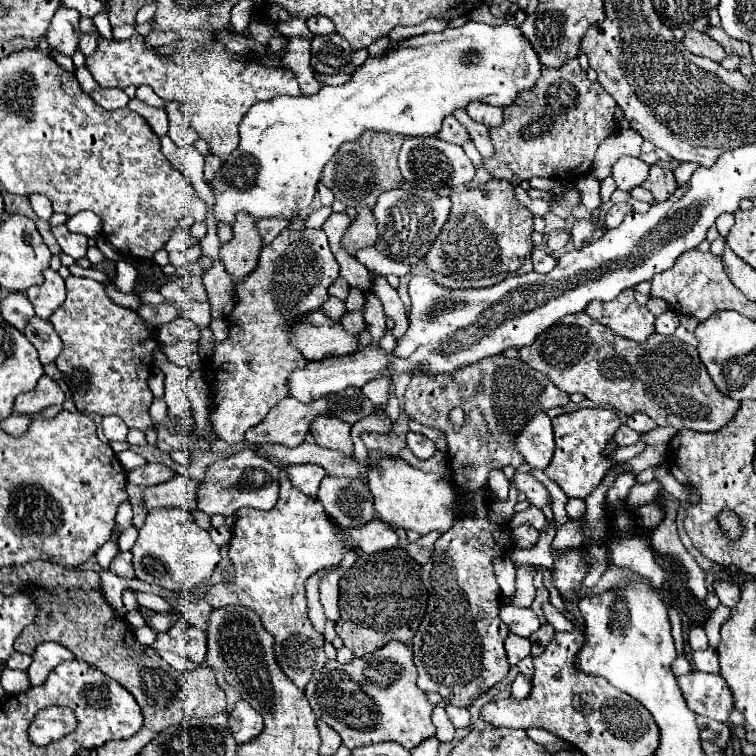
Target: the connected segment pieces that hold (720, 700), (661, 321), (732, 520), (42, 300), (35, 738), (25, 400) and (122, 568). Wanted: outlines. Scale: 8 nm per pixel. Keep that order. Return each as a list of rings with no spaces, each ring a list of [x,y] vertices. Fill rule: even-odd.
[[[691,671],[689,675],[679,677],[679,687],[691,711],[729,723],[729,715],[733,711],[733,697],[721,675]]]
[[[667,311],[659,317],[655,317],[655,331],[663,333],[663,335],[671,335],[679,325],[679,317],[675,311]]]
[[[723,509],[723,513],[719,513],[717,521],[719,521],[719,527],[723,529],[723,533],[729,537],[729,540],[735,541],[741,537],[743,525],[741,525],[741,521],[739,521],[739,517],[735,513]]]
[[[45,269],[43,277],[45,277],[43,285],[35,285],[35,287],[27,289],[27,295],[29,295],[29,301],[35,307],[35,313],[43,319],[49,319],[51,313],[65,299],[65,281],[53,269]]]
[[[47,707],[43,709],[29,727],[29,739],[35,745],[49,745],[67,733],[75,731],[77,721],[71,709],[67,707]]]
[[[43,375],[31,391],[21,393],[15,399],[15,413],[19,413],[19,415],[39,415],[43,407],[63,403],[63,399],[65,399],[65,393],[59,387],[59,383],[53,381],[49,375]]]
[[[129,551],[117,553],[110,564],[109,570],[123,579],[135,579],[135,571],[132,566],[132,554]]]

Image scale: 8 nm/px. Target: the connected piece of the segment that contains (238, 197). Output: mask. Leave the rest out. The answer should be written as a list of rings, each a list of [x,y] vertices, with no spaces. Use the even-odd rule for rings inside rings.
[[[467,21],[463,27],[459,29],[445,29],[441,33],[423,33],[423,35],[415,35],[415,37],[409,37],[409,39],[403,39],[395,45],[389,45],[387,51],[381,55],[381,57],[367,57],[367,61],[355,69],[355,73],[351,73],[351,79],[343,85],[337,85],[337,87],[321,87],[315,95],[301,95],[301,97],[275,97],[271,101],[261,101],[261,103],[255,103],[249,113],[245,113],[243,121],[239,123],[239,135],[241,135],[241,141],[237,145],[237,149],[229,155],[229,159],[223,163],[221,167],[221,175],[219,179],[213,179],[213,193],[215,193],[215,219],[217,223],[225,221],[225,223],[233,223],[235,221],[235,213],[239,211],[247,211],[251,213],[255,219],[263,219],[263,217],[285,217],[285,219],[291,219],[297,215],[297,211],[309,207],[313,195],[317,193],[317,183],[319,183],[319,175],[325,167],[325,163],[339,151],[339,147],[347,141],[355,141],[363,131],[367,129],[373,129],[373,131],[387,131],[387,133],[399,133],[399,135],[405,135],[405,137],[423,137],[423,135],[437,135],[439,129],[441,129],[441,123],[447,115],[451,115],[455,109],[465,109],[467,103],[471,101],[483,101],[483,103],[489,103],[489,105],[511,105],[511,101],[515,101],[515,97],[521,93],[521,91],[527,91],[527,89],[533,89],[537,77],[541,73],[541,63],[537,59],[537,53],[533,51],[531,43],[523,37],[523,33],[519,31],[519,27],[511,25],[511,23],[503,23],[503,25],[485,25],[485,23],[477,23],[477,21]]]

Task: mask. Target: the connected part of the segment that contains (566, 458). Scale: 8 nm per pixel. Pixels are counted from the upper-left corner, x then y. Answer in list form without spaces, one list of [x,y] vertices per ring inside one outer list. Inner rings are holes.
[[[577,409],[553,419],[557,449],[545,473],[565,491],[567,497],[585,499],[601,483],[603,475],[611,467],[609,459],[605,457],[605,447],[609,441],[613,441],[619,425],[621,419],[611,409]]]

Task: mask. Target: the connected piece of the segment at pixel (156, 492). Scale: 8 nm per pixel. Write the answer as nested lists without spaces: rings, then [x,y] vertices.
[[[175,475],[171,481],[147,487],[143,491],[143,507],[145,511],[153,511],[159,507],[181,507],[191,513],[197,509],[197,489],[197,481]]]

